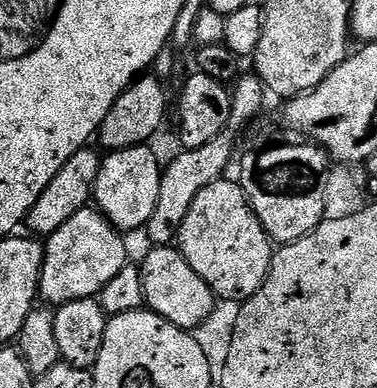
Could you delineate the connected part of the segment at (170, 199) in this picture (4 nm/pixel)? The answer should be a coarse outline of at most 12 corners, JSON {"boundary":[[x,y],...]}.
{"boundary":[[233,132],[165,162],[150,245],[173,246],[192,199],[227,176]]}

